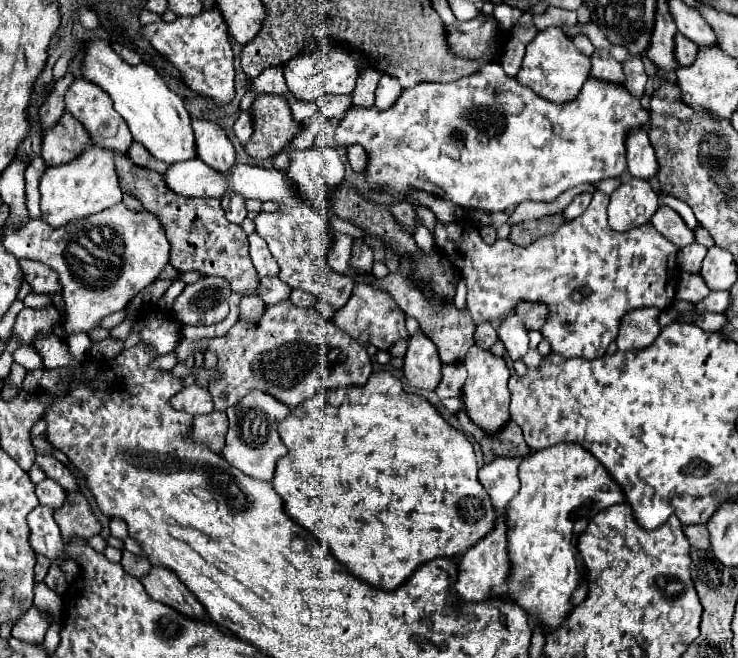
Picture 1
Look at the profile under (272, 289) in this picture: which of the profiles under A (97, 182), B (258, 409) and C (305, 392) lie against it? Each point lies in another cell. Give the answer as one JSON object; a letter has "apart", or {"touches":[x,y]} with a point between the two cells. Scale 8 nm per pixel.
{"A":"apart","B":"apart","C":{"touches":[277,303]}}

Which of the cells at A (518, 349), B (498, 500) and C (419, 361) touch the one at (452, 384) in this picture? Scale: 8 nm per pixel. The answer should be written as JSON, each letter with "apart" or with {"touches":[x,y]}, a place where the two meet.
{"A":"apart","B":"apart","C":{"touches":[441,377]}}

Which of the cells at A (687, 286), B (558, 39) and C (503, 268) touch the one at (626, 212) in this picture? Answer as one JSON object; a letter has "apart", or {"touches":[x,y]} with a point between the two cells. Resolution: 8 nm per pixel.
{"A":"apart","B":"apart","C":{"touches":[615,229]}}

